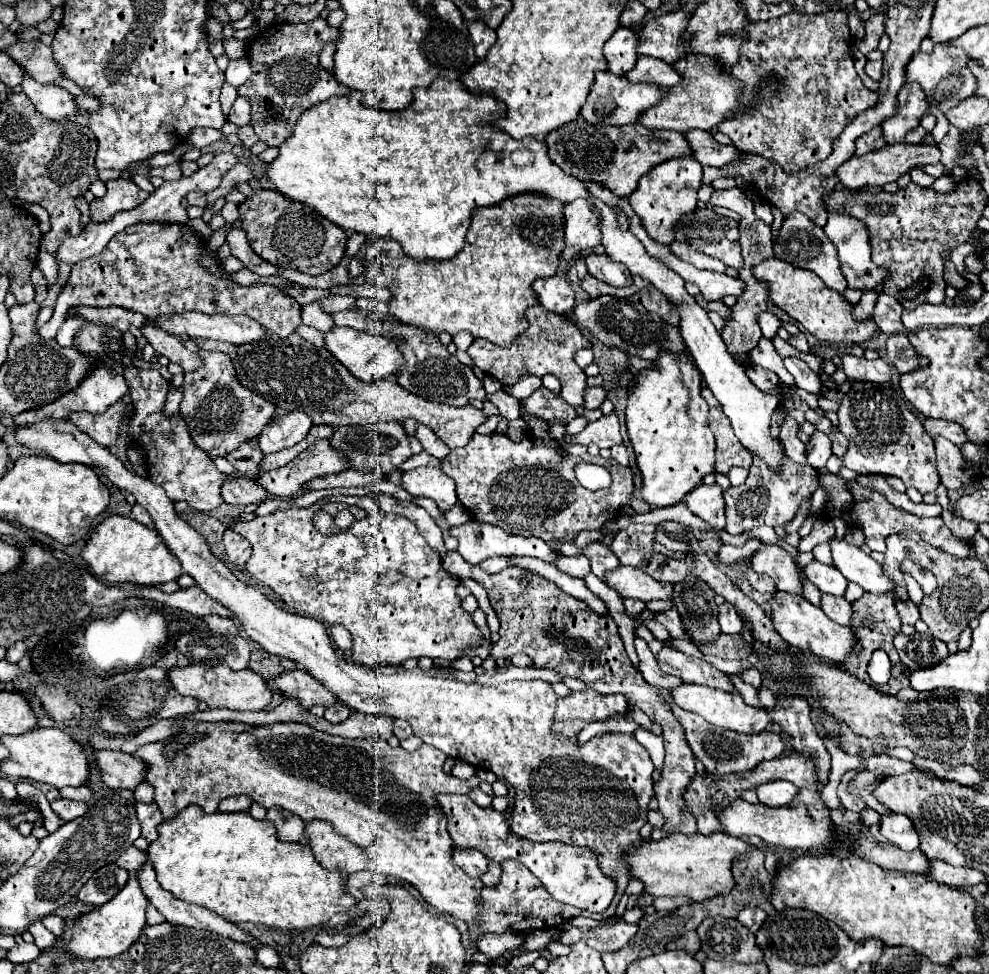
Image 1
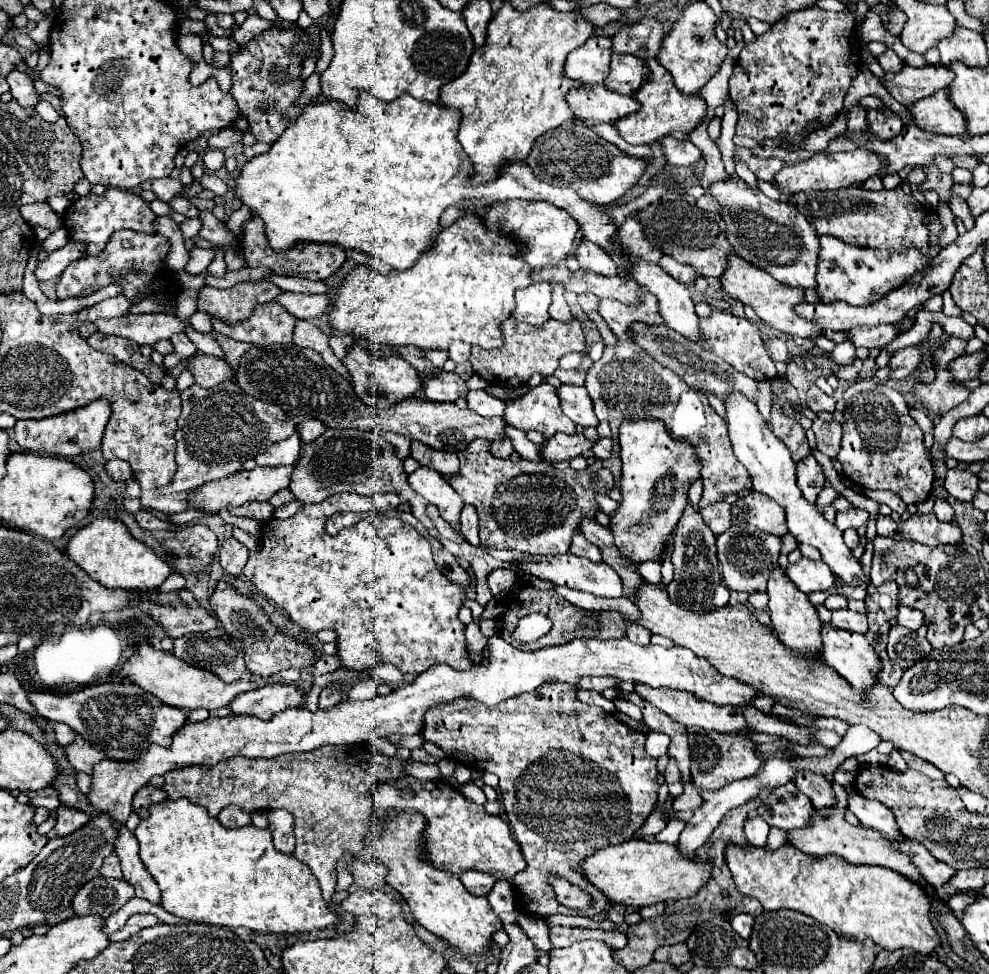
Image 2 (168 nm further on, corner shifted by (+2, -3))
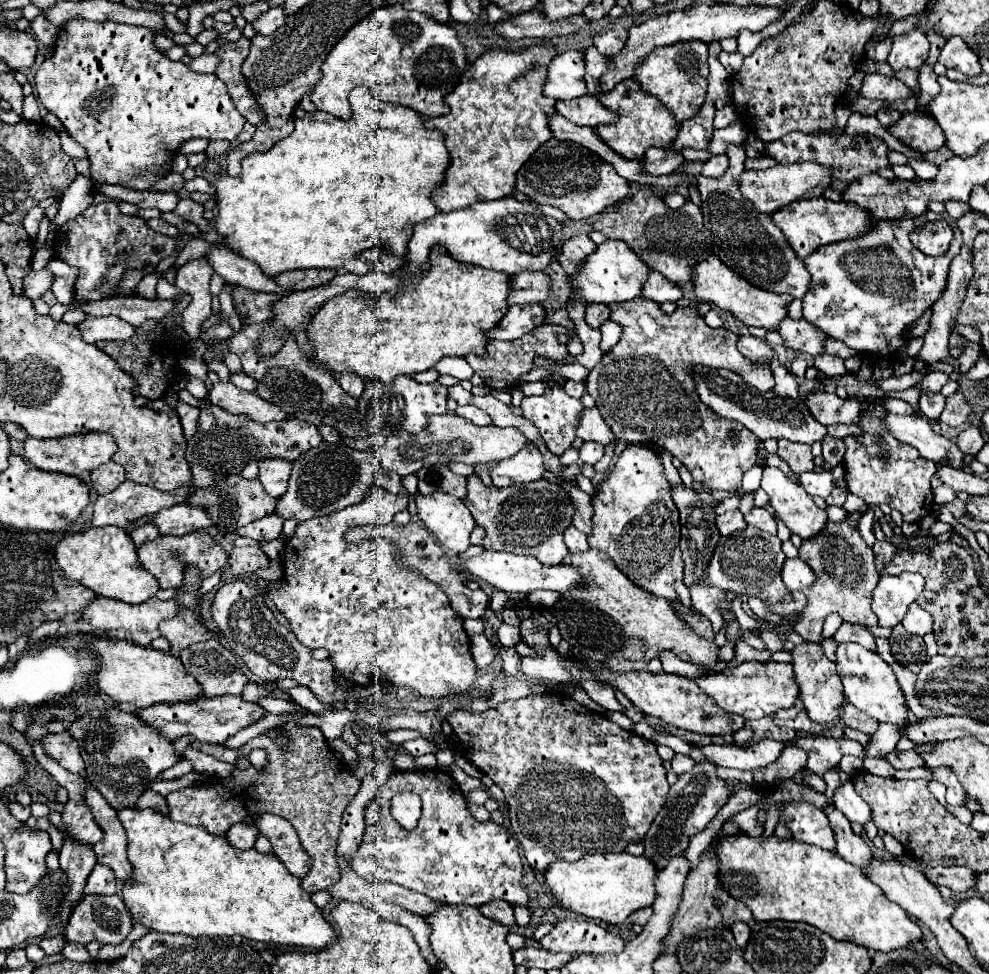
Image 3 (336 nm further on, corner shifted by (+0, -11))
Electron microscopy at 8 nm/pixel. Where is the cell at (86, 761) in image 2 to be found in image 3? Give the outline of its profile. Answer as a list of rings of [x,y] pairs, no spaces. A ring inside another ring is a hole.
[[[64,731],[64,733],[50,733],[48,737],[42,739],[44,749],[48,751],[48,755],[52,759],[56,759],[64,769],[72,771],[72,773],[80,773],[84,771],[84,761],[80,757],[76,739]]]

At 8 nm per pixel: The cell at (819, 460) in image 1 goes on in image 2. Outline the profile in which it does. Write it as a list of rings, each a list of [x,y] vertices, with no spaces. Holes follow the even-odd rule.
[[[806,457],[806,459],[798,461],[796,473],[798,473],[798,485],[800,485],[802,495],[806,497],[806,501],[814,503],[818,493],[824,489],[824,481],[826,481],[822,467],[818,465],[818,461],[814,457]]]

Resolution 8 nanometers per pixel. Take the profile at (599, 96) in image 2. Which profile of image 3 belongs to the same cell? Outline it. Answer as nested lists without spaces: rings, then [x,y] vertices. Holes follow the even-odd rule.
[[[584,95],[570,101],[556,101],[556,111],[576,125],[598,127],[616,121],[616,113],[612,113],[612,109],[604,109],[604,105],[600,105],[598,97],[594,95]]]

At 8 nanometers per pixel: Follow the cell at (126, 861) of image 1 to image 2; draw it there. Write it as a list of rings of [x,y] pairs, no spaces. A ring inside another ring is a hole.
[[[114,855],[106,857],[106,859],[102,861],[102,867],[100,867],[98,873],[100,873],[102,877],[114,877],[114,879],[122,877],[122,871],[118,869],[118,857],[114,857]]]

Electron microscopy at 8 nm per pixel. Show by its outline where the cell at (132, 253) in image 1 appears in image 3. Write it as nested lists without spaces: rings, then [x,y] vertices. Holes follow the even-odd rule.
[[[50,259],[46,263],[46,269],[54,273],[54,283],[52,283],[54,297],[58,299],[60,305],[70,305],[74,301],[74,283],[78,271],[60,259]]]

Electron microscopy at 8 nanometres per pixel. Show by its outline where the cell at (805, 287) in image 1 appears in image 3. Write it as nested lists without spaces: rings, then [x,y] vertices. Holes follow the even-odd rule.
[[[710,255],[706,261],[694,267],[694,283],[696,283],[696,297],[700,301],[708,301],[712,305],[718,305],[720,309],[730,311],[744,325],[756,325],[768,331],[776,331],[776,325],[780,325],[780,321],[788,315],[786,307],[792,301],[792,297],[788,295],[756,289],[756,285],[744,281],[738,273],[732,273],[732,269],[728,269],[716,255]]]

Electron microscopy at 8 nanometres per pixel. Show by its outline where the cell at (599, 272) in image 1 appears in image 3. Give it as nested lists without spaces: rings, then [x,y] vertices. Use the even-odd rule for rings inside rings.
[[[576,235],[564,243],[558,261],[562,263],[566,273],[572,275],[576,273],[576,265],[580,265],[584,257],[592,255],[592,251],[596,251],[596,243],[588,235]]]

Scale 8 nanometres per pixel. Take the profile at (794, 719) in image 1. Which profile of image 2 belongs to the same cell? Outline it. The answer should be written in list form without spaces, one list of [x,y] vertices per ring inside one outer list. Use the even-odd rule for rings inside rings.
[[[800,773],[798,775],[798,789],[810,797],[816,809],[828,809],[838,803],[832,791],[832,783],[826,781],[826,777],[818,777],[814,773]]]

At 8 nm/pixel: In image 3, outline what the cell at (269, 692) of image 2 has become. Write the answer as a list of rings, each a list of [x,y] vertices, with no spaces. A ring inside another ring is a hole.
[[[240,695],[200,699],[200,701],[188,701],[188,703],[152,705],[148,709],[138,711],[140,719],[154,725],[168,739],[192,735],[196,741],[206,741],[206,743],[224,743],[228,737],[236,735],[240,729],[250,727],[252,723],[256,723],[264,715],[266,715],[266,709],[262,709],[258,703],[244,701]]]

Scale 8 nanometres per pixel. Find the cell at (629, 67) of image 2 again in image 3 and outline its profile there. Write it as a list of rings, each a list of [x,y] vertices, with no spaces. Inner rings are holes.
[[[588,47],[584,51],[584,59],[586,59],[586,83],[588,83],[588,93],[596,95],[598,87],[600,87],[600,77],[610,69],[610,61],[608,57],[596,53],[596,47]]]

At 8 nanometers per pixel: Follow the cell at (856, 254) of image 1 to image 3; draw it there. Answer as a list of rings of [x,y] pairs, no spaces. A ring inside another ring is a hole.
[[[926,211],[926,215],[920,215],[916,219],[908,217],[908,219],[886,219],[880,221],[878,231],[870,231],[864,237],[858,239],[846,239],[846,241],[838,241],[832,245],[824,245],[820,249],[816,249],[816,253],[808,255],[804,259],[810,275],[812,275],[812,285],[808,295],[804,295],[802,303],[804,303],[804,317],[820,327],[828,337],[834,337],[838,341],[844,341],[848,347],[864,353],[864,355],[872,355],[874,359],[880,357],[892,357],[896,353],[900,353],[906,347],[906,339],[904,333],[906,329],[912,325],[914,319],[918,319],[944,291],[946,287],[946,275],[948,275],[948,267],[950,261],[956,253],[960,253],[960,245],[962,245],[962,235],[960,229],[956,227],[956,221],[944,213],[942,219],[950,225],[950,229],[954,231],[954,241],[950,243],[950,249],[940,255],[940,257],[932,257],[932,255],[922,255],[922,251],[918,251],[916,247],[912,247],[908,235],[910,229],[914,229],[914,221],[938,221],[940,215]]]

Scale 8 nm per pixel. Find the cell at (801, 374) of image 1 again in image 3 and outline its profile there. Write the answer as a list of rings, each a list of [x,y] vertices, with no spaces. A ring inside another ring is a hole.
[[[742,335],[738,339],[738,349],[744,357],[748,357],[750,361],[766,361],[766,363],[772,363],[776,359],[776,353],[774,349],[762,341],[762,339],[756,339],[752,335]]]

